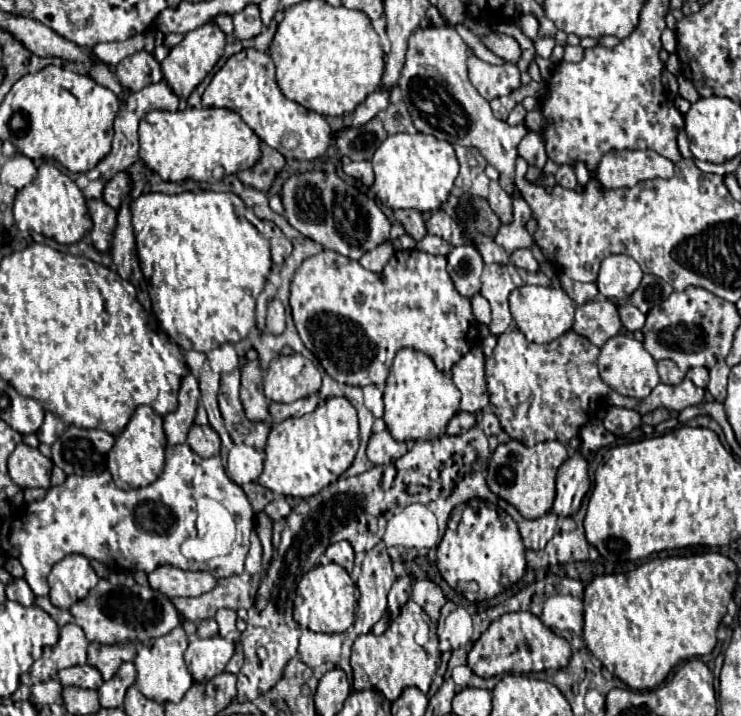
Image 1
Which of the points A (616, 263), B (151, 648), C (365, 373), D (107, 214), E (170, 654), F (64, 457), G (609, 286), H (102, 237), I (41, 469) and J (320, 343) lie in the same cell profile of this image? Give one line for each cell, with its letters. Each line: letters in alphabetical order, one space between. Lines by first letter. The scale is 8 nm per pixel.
A G
B E
C J
D H
F
I

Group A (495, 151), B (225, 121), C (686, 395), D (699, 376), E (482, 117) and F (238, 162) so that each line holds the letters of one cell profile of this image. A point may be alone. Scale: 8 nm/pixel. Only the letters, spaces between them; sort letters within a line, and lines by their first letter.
A E
B F
C
D

